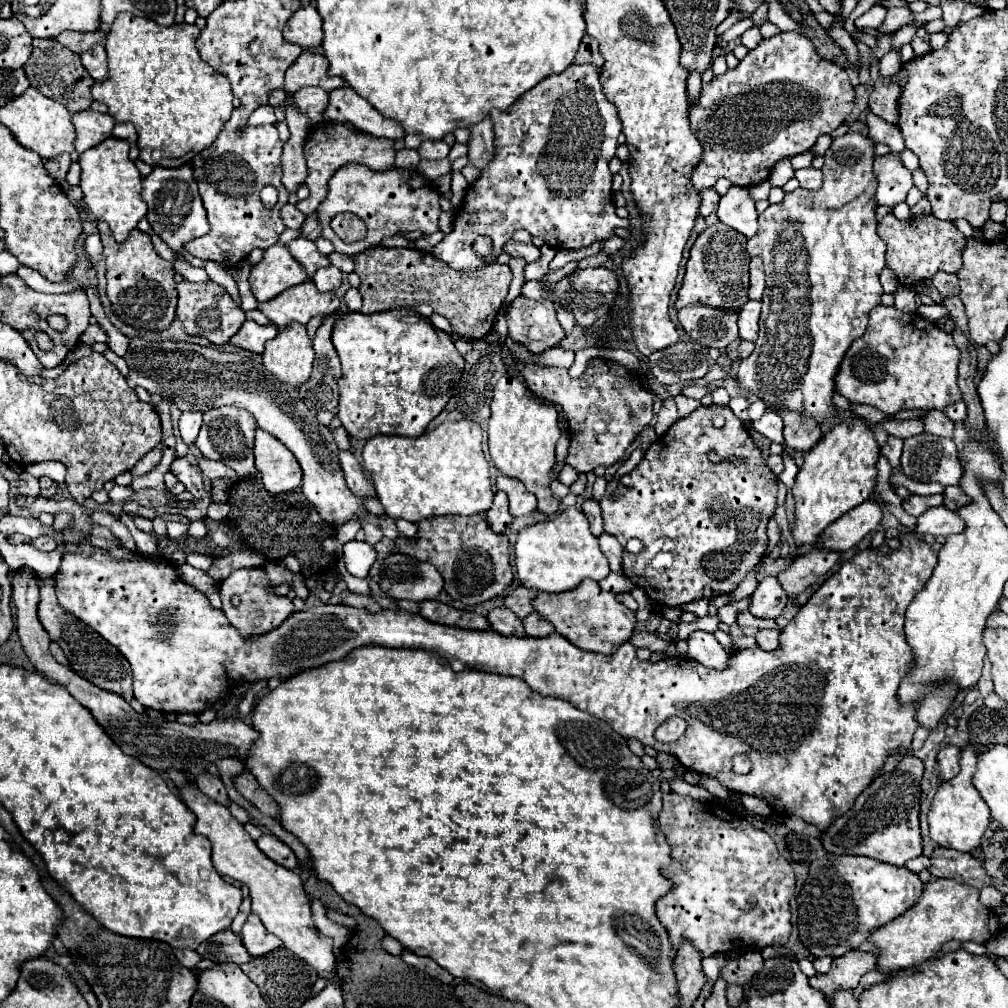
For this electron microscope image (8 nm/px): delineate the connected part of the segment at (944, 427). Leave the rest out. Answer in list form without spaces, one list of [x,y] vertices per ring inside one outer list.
[[[930,410],[924,418],[924,430],[936,436],[952,436],[954,432],[954,422],[950,418],[946,418],[946,414],[942,410]]]

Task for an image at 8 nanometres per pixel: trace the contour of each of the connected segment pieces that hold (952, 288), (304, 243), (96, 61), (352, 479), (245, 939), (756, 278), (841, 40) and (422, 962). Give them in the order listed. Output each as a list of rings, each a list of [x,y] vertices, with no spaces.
[[[938,272],[932,280],[932,284],[938,288],[938,292],[958,292],[958,276],[948,272]]]
[[[308,238],[292,240],[292,242],[288,244],[288,248],[290,248],[292,256],[294,256],[300,264],[304,264],[308,276],[314,276],[314,272],[316,272],[318,268],[322,268],[322,266],[330,266],[328,256],[320,254],[318,248],[316,248],[316,244],[314,244],[312,240],[308,240]]]
[[[94,44],[92,50],[80,54],[82,58],[82,64],[84,68],[88,70],[88,74],[94,78],[94,80],[104,80],[106,74],[108,74],[108,68],[106,68],[106,50],[104,50],[104,44]]]
[[[340,452],[340,466],[344,470],[344,476],[346,476],[346,484],[348,488],[360,496],[360,498],[376,498],[376,490],[372,488],[372,482],[368,480],[368,476],[364,474],[364,470],[360,468],[358,460],[354,458],[352,452]]]
[[[250,914],[242,928],[242,944],[246,946],[246,950],[250,952],[252,958],[264,956],[282,946],[282,942],[264,928],[264,924],[260,922],[260,918],[256,914]]]
[[[754,256],[750,260],[750,290],[748,290],[748,298],[750,300],[760,300],[764,292],[764,270],[762,270],[762,260],[758,256]]]
[[[842,6],[838,10],[838,14],[834,16],[834,24],[830,28],[826,28],[826,34],[848,54],[850,62],[858,62],[858,48],[856,42],[850,38],[850,34],[844,30],[844,20],[842,20]]]
[[[404,950],[402,960],[404,960],[406,964],[410,964],[410,966],[414,966],[414,968],[422,970],[422,972],[426,972],[426,974],[428,974],[428,976],[432,976],[432,978],[438,978],[438,980],[440,980],[440,982],[444,982],[444,984],[454,984],[454,976],[452,976],[450,972],[446,972],[444,968],[440,968],[432,958],[416,956],[416,954],[412,954],[412,952]]]

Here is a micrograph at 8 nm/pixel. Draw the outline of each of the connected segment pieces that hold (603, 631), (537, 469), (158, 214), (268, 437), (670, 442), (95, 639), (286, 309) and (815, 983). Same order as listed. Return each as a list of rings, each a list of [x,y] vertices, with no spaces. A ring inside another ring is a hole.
[[[582,580],[576,588],[562,594],[544,592],[532,604],[536,612],[540,612],[546,620],[554,624],[558,634],[588,652],[612,654],[616,652],[616,648],[620,648],[620,644],[630,640],[636,628],[634,612],[620,604],[612,592],[604,592],[596,580]]]
[[[504,374],[496,386],[492,396],[492,418],[490,418],[490,456],[496,468],[502,474],[512,478],[520,478],[524,486],[538,498],[538,510],[544,514],[554,514],[560,508],[560,500],[550,490],[550,470],[556,464],[554,446],[560,438],[558,428],[558,410],[532,396],[528,386],[510,374]]]
[[[182,166],[182,168],[152,168],[152,172],[142,180],[144,184],[144,200],[148,204],[148,222],[152,224],[154,232],[172,248],[176,254],[176,264],[174,270],[180,274],[184,280],[190,282],[206,282],[208,274],[202,268],[194,268],[188,262],[184,262],[178,252],[184,250],[184,244],[192,238],[198,238],[202,234],[210,232],[210,224],[206,220],[206,212],[202,206],[202,198],[194,180],[194,168]]]
[[[256,430],[256,468],[262,474],[262,484],[268,492],[280,494],[286,490],[294,490],[302,484],[302,470],[296,456],[272,434],[264,430]]]
[[[712,404],[712,406],[700,406],[698,410],[694,410],[690,416],[674,422],[670,426],[670,430],[660,436],[648,450],[646,450],[646,456],[642,458],[642,462],[628,474],[624,474],[620,478],[620,482],[616,478],[612,478],[606,486],[606,494],[604,498],[600,500],[600,508],[602,508],[602,518],[604,518],[604,532],[612,534],[618,538],[618,542],[622,546],[626,546],[626,542],[630,538],[638,538],[642,540],[644,548],[640,554],[630,554],[624,550],[624,562],[622,562],[622,570],[624,570],[624,576],[630,578],[636,586],[640,586],[650,602],[654,604],[660,604],[660,606],[684,606],[688,602],[694,602],[694,600],[700,600],[700,598],[706,598],[706,596],[718,596],[718,594],[730,594],[738,588],[738,584],[742,582],[742,578],[748,574],[748,570],[752,566],[756,566],[762,556],[766,554],[766,548],[768,548],[768,536],[766,536],[766,524],[768,520],[774,516],[774,510],[776,510],[776,494],[778,494],[778,478],[776,474],[766,466],[764,458],[762,458],[762,452],[760,448],[754,444],[754,440],[750,438],[746,426],[732,414],[732,410],[728,406],[718,406],[718,404]],[[714,414],[722,414],[726,418],[726,426],[724,428],[714,428],[712,426],[712,416]],[[708,452],[716,452],[718,454],[718,462],[710,462],[708,458]],[[732,458],[740,458],[742,464],[734,464]],[[618,484],[622,484],[626,488],[626,494],[618,494]]]
[[[38,578],[38,588],[40,588],[38,618],[44,626],[44,630],[50,634],[50,640],[58,642],[58,646],[64,650],[64,654],[70,662],[70,668],[78,676],[84,676],[88,682],[96,684],[98,688],[116,692],[118,696],[122,696],[124,700],[130,702],[134,698],[134,694],[132,694],[132,668],[130,668],[128,660],[112,644],[108,644],[96,630],[92,630],[90,626],[86,626],[84,622],[74,618],[70,612],[60,608],[60,604],[56,600],[54,578],[48,578],[48,580]]]
[[[304,282],[288,288],[284,294],[260,304],[260,312],[270,318],[278,328],[288,326],[290,322],[306,324],[314,316],[328,316],[336,312],[340,298],[336,292],[318,292],[312,282]]]
[[[850,950],[844,956],[836,958],[832,970],[828,974],[816,974],[810,978],[810,986],[822,992],[828,1002],[832,1000],[834,992],[838,990],[852,990],[858,986],[860,978],[876,968],[876,956],[870,952]]]

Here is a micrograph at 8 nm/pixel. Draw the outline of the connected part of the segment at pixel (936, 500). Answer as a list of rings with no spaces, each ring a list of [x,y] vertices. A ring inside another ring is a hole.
[[[912,494],[906,500],[902,500],[902,506],[910,516],[920,516],[928,508],[942,506],[942,502],[944,502],[942,498],[944,498],[942,494],[934,494],[934,496],[916,496],[916,494]]]

